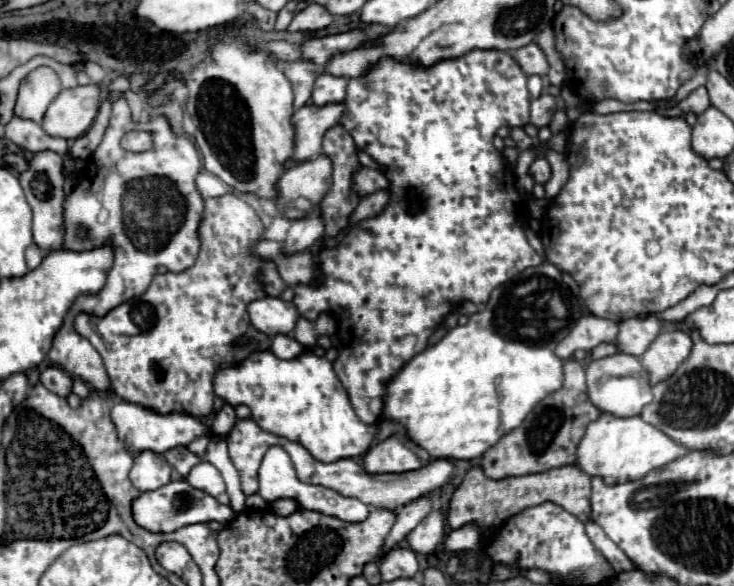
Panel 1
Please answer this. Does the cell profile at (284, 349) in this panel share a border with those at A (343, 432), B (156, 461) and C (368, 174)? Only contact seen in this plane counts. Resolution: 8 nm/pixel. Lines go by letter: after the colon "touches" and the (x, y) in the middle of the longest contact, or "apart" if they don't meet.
A: touches (282, 358)
B: apart
C: apart

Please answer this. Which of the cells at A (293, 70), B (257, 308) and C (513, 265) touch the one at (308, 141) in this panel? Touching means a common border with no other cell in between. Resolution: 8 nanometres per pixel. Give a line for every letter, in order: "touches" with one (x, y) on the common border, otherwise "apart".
A: touches (302, 106)
B: apart
C: touches (342, 112)

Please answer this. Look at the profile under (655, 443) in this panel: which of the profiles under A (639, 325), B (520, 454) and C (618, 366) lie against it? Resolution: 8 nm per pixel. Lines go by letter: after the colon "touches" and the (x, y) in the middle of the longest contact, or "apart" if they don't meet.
A: apart
B: touches (582, 437)
C: touches (620, 416)

